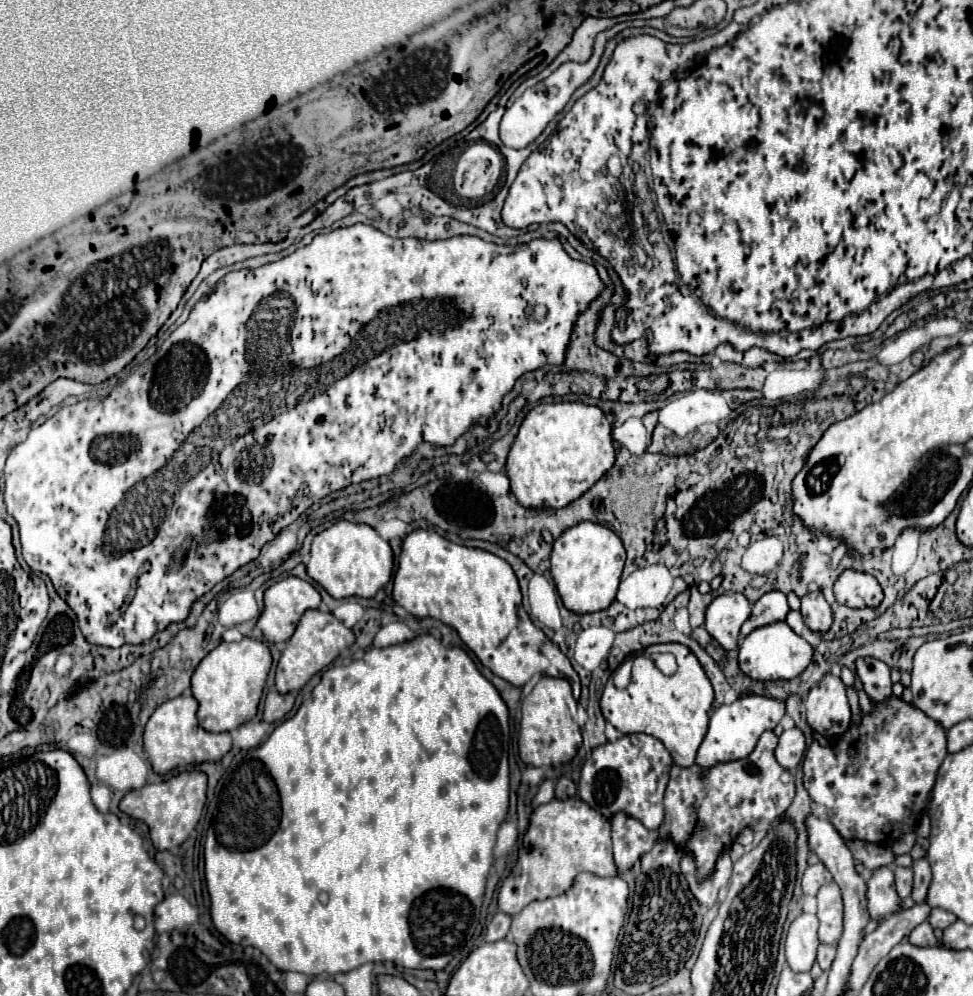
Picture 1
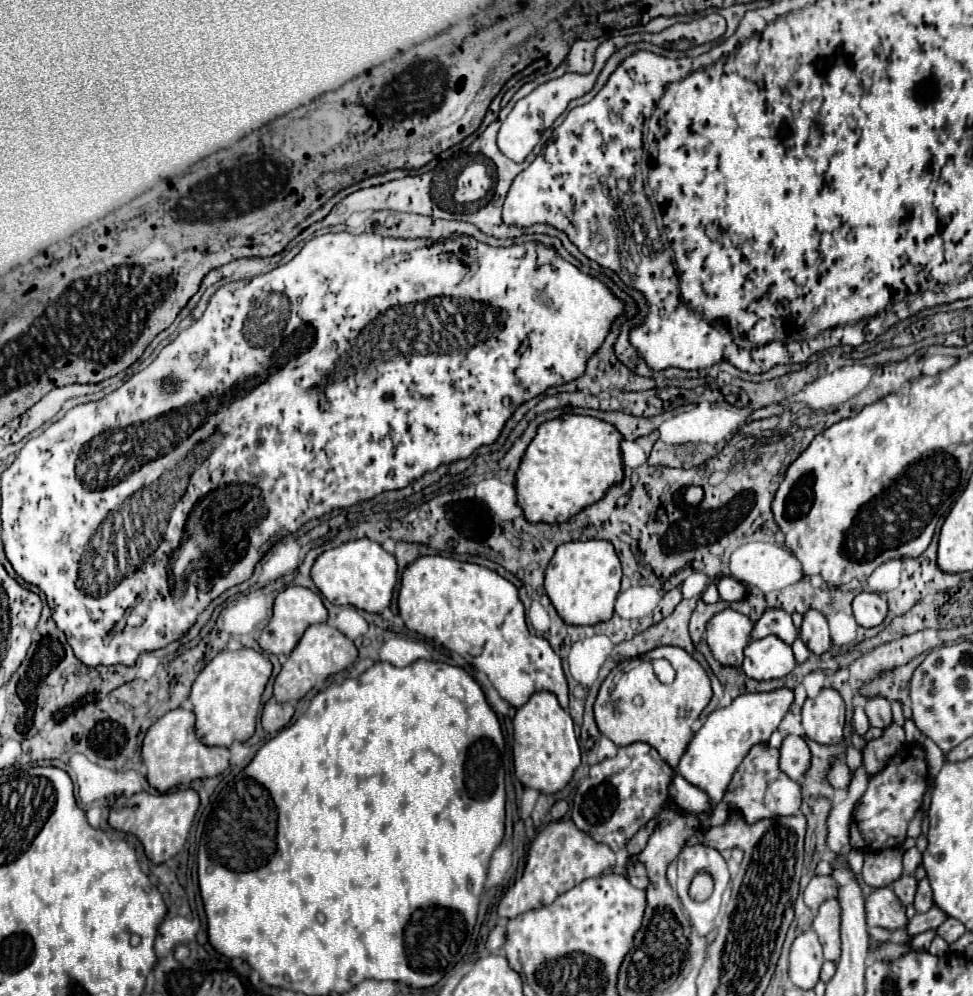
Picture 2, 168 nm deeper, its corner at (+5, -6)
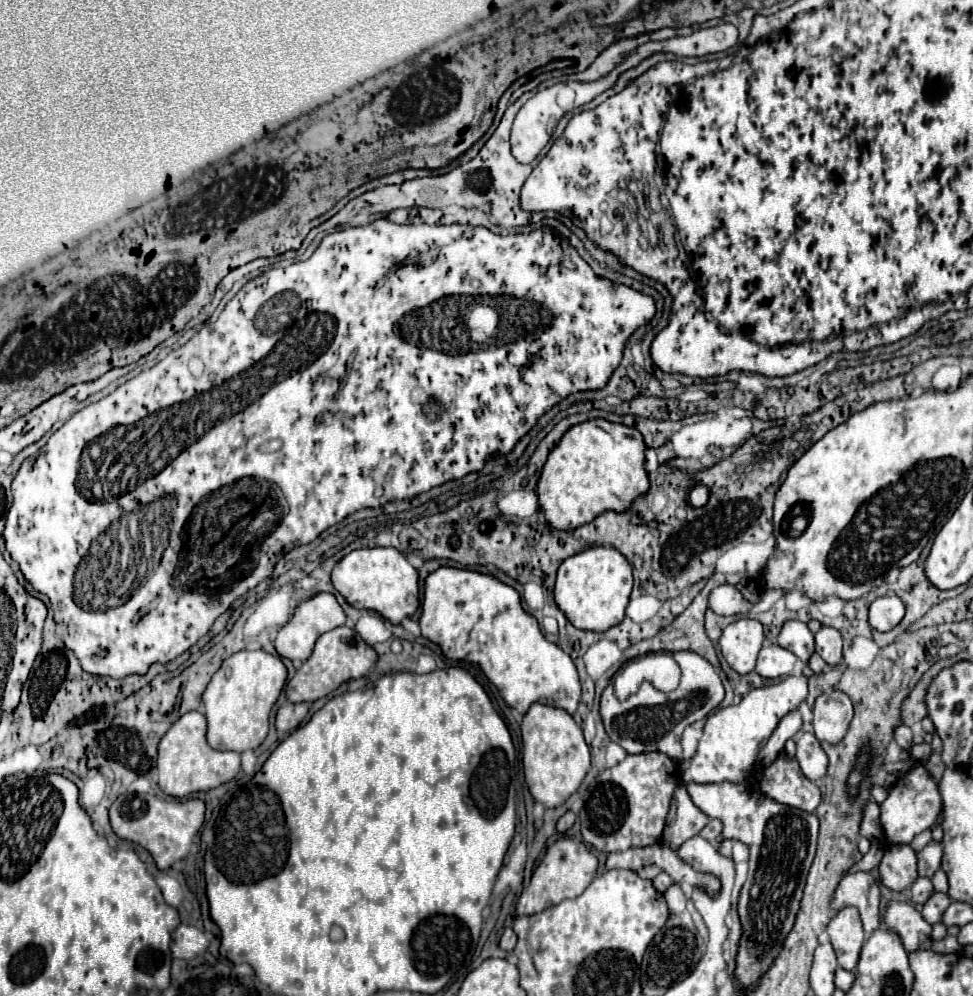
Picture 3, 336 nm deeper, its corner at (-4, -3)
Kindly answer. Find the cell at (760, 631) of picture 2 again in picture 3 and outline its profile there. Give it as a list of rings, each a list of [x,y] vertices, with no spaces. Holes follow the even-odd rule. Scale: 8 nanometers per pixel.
[[[785,621],[779,635],[777,635],[777,645],[793,651],[803,663],[809,661],[813,649],[815,649],[815,641],[813,641],[813,633],[809,631],[807,623],[803,621]]]

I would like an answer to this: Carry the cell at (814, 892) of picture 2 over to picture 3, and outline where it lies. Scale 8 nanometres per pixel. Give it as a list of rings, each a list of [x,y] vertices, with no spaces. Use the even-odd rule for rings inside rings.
[[[857,871],[857,873],[847,873],[831,899],[831,909],[839,911],[843,907],[857,907],[861,921],[863,921],[863,929],[865,929],[865,937],[869,939],[873,931],[877,931],[881,927],[881,915],[879,915],[879,883],[873,875],[869,875],[869,885],[867,885],[867,875],[865,871]]]

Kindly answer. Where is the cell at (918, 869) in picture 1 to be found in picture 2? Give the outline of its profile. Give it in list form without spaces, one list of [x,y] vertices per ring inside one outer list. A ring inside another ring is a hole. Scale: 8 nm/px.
[[[920,880],[918,882],[918,892],[916,892],[916,900],[914,900],[914,908],[918,912],[928,912],[930,908],[934,906],[934,900],[932,900],[932,892],[930,892],[930,884],[928,880]]]

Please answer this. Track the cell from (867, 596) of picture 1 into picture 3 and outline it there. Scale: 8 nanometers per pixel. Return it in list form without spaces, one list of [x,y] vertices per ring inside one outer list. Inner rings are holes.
[[[895,595],[877,597],[869,605],[869,625],[877,631],[893,629],[895,625],[899,625],[903,615],[905,615],[905,605]]]

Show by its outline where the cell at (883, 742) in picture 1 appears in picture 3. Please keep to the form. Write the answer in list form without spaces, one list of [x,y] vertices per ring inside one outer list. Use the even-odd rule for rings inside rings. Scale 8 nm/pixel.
[[[923,763],[911,767],[905,775],[897,779],[897,783],[887,791],[887,799],[881,803],[881,827],[883,827],[883,843],[911,843],[915,835],[933,827],[941,813],[941,795],[937,783],[929,775]]]

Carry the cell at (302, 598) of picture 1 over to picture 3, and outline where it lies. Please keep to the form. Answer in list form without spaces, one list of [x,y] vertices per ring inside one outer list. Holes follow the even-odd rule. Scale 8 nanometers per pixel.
[[[321,591],[321,593],[315,593],[315,595],[311,595],[309,599],[301,601],[301,603],[295,607],[293,617],[289,619],[287,625],[283,625],[283,627],[279,629],[277,639],[275,639],[273,645],[275,645],[275,649],[277,649],[277,653],[279,653],[281,657],[287,657],[287,659],[291,659],[291,661],[295,661],[295,659],[305,661],[305,659],[311,655],[317,637],[319,637],[321,633],[325,633],[325,631],[331,631],[331,629],[343,625],[343,623],[345,623],[345,613],[343,613],[341,605],[337,603],[337,599],[335,599],[331,593],[323,593],[323,591]]]

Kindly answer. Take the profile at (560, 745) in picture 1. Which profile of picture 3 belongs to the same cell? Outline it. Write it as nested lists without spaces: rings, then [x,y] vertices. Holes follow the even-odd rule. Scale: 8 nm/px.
[[[533,703],[521,721],[523,739],[523,771],[527,787],[535,801],[545,807],[557,807],[575,793],[589,771],[589,745],[583,739],[575,719],[559,707]]]

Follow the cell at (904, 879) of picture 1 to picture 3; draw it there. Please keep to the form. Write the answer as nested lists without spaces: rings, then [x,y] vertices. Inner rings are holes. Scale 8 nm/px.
[[[919,877],[913,885],[911,885],[911,903],[919,905],[923,901],[927,901],[927,897],[931,897],[933,893],[933,885],[929,877]]]

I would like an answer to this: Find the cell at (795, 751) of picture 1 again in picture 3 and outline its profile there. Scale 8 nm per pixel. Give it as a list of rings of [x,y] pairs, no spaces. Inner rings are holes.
[[[801,733],[797,739],[797,761],[807,779],[819,781],[827,773],[827,755],[813,733]]]

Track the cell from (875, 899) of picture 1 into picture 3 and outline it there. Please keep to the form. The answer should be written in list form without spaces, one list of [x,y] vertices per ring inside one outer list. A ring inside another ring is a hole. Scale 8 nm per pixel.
[[[891,899],[885,905],[883,925],[887,931],[893,931],[895,935],[899,935],[907,951],[931,947],[931,939],[929,939],[931,925],[923,919],[923,915],[911,903]]]

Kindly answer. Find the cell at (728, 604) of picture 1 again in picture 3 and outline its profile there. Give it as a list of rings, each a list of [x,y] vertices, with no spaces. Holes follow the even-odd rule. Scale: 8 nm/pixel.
[[[741,617],[723,629],[719,645],[729,667],[739,675],[745,675],[755,669],[755,659],[763,645],[763,639],[763,625],[755,619]]]

